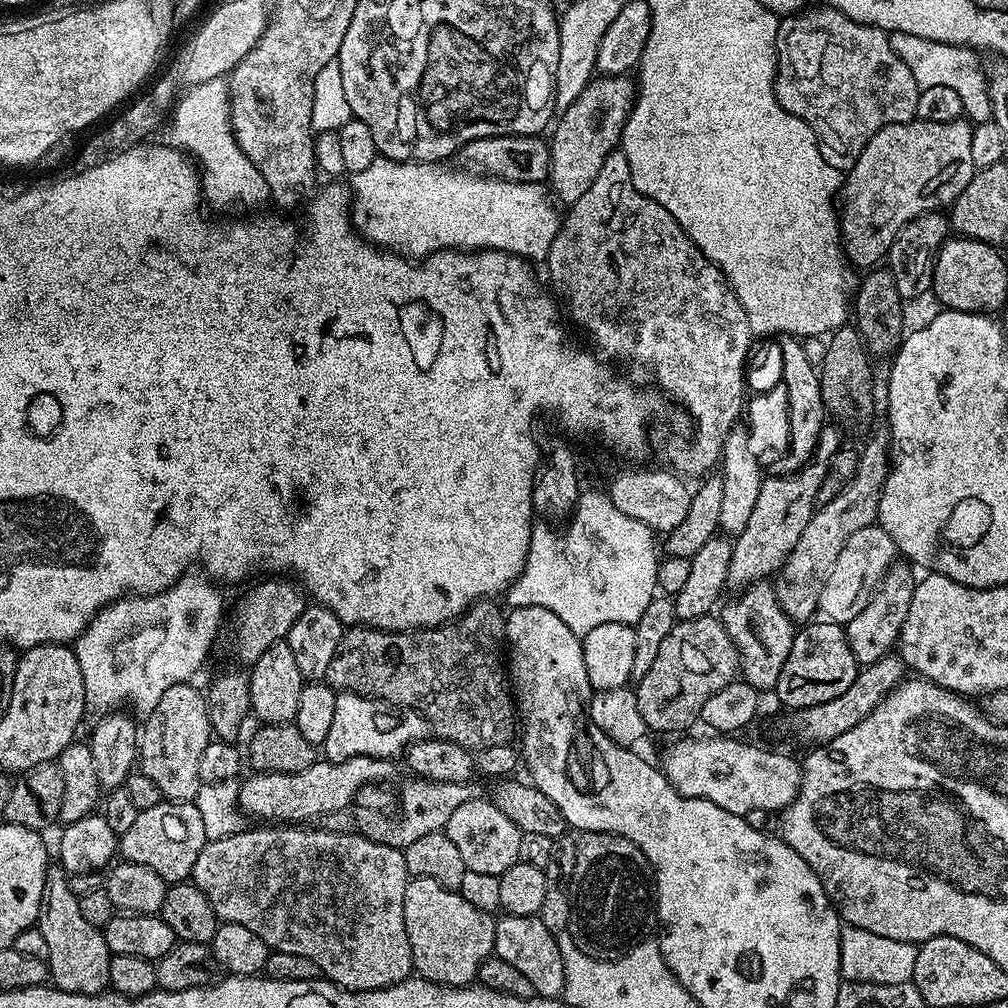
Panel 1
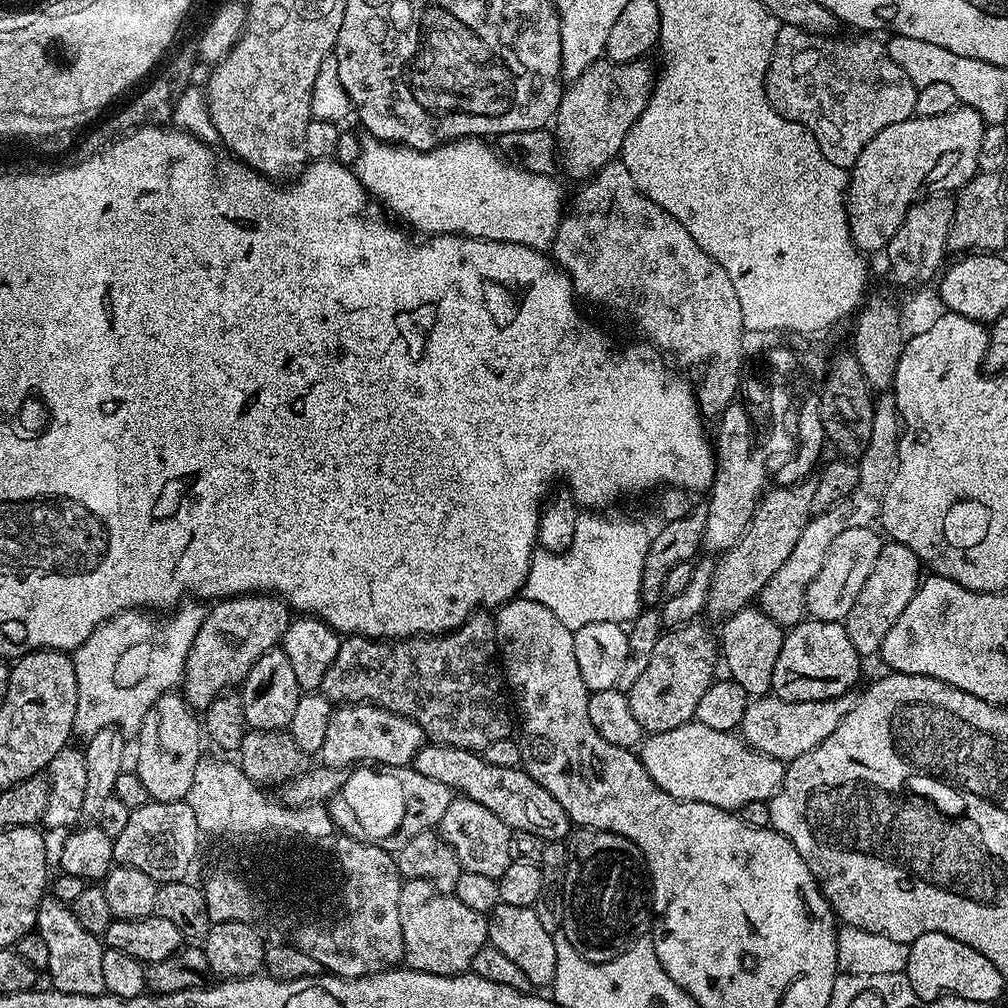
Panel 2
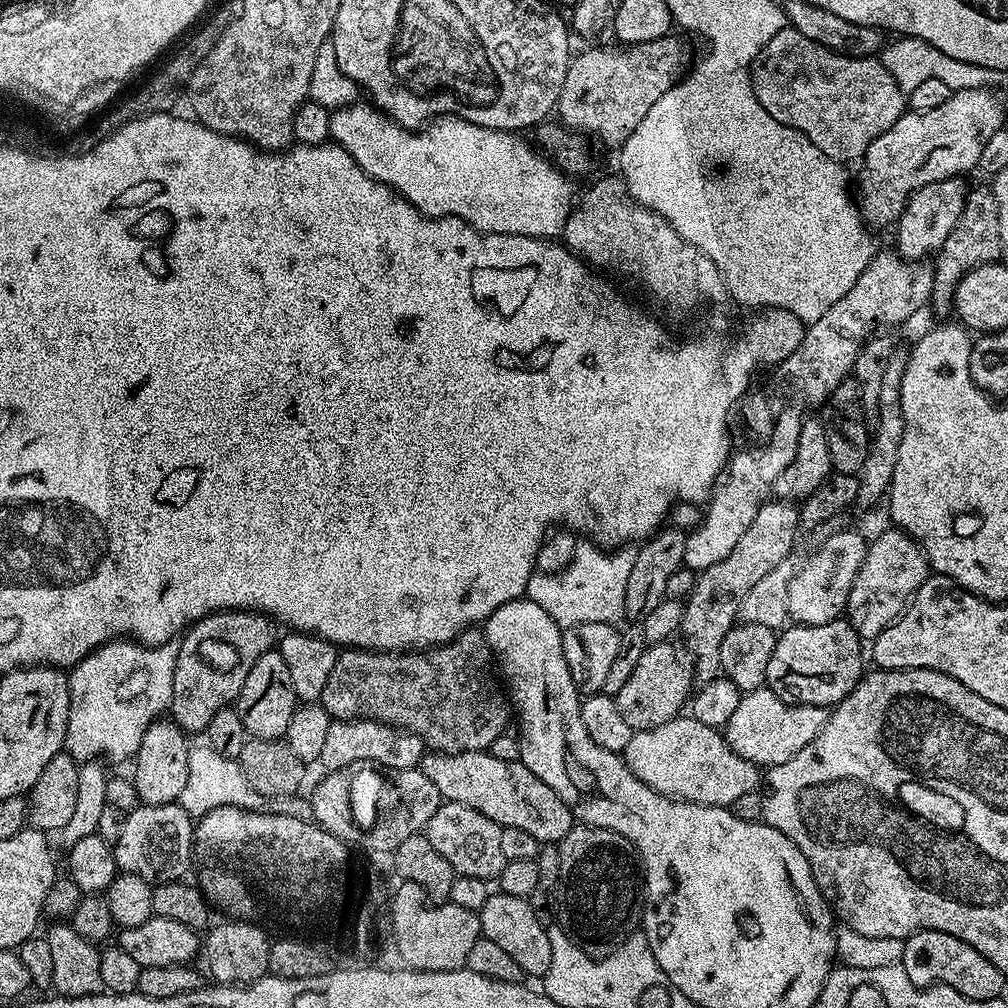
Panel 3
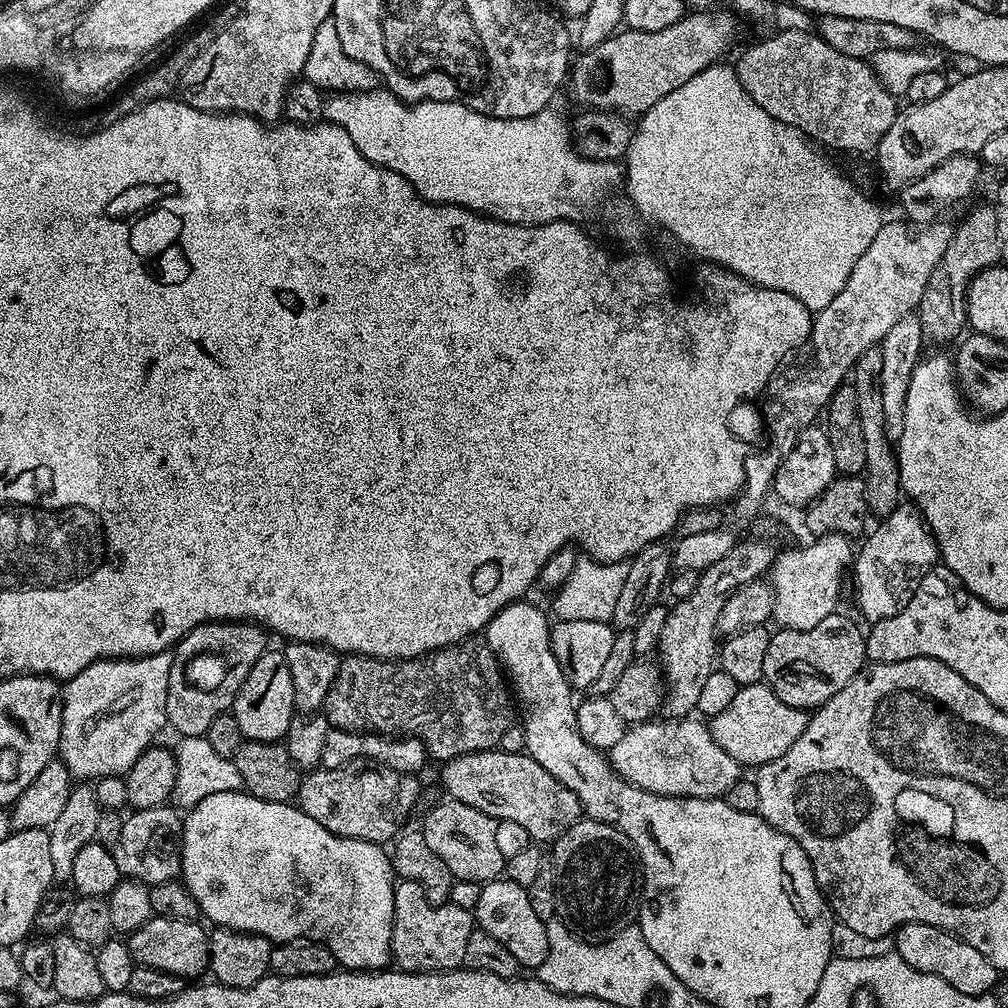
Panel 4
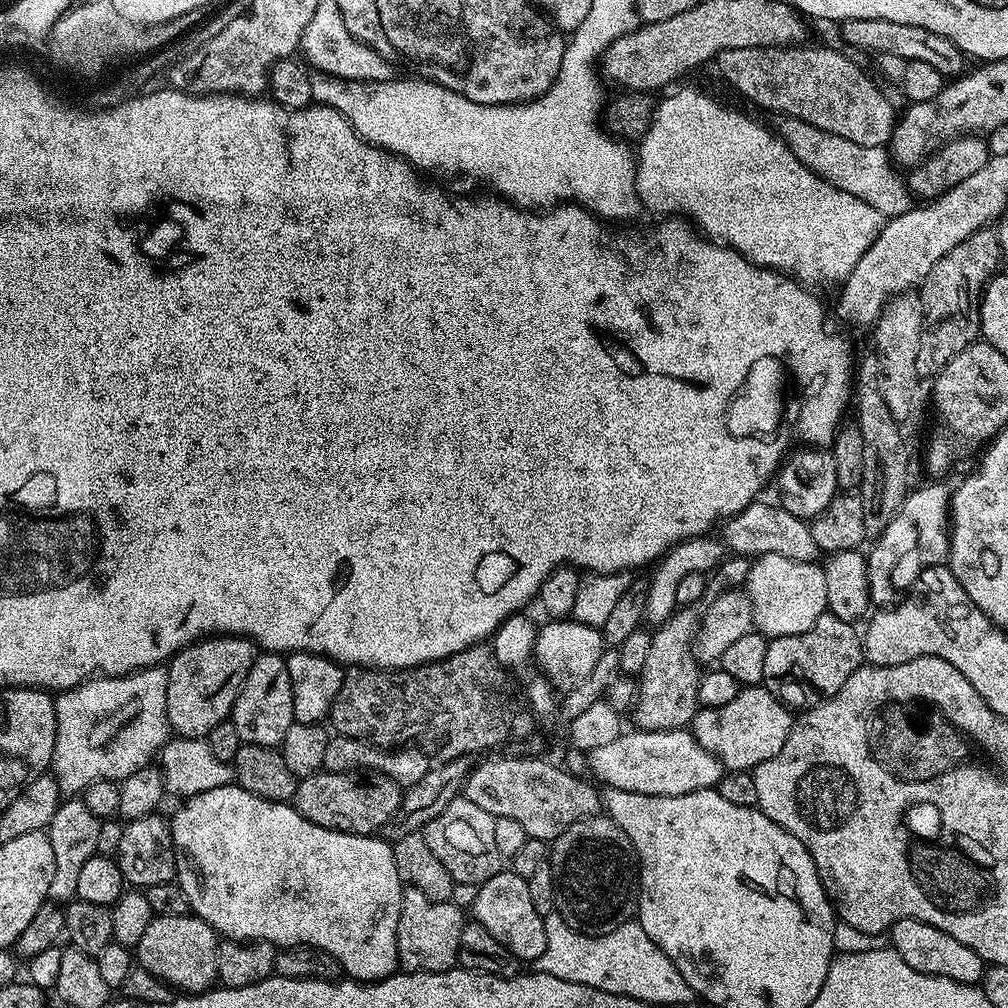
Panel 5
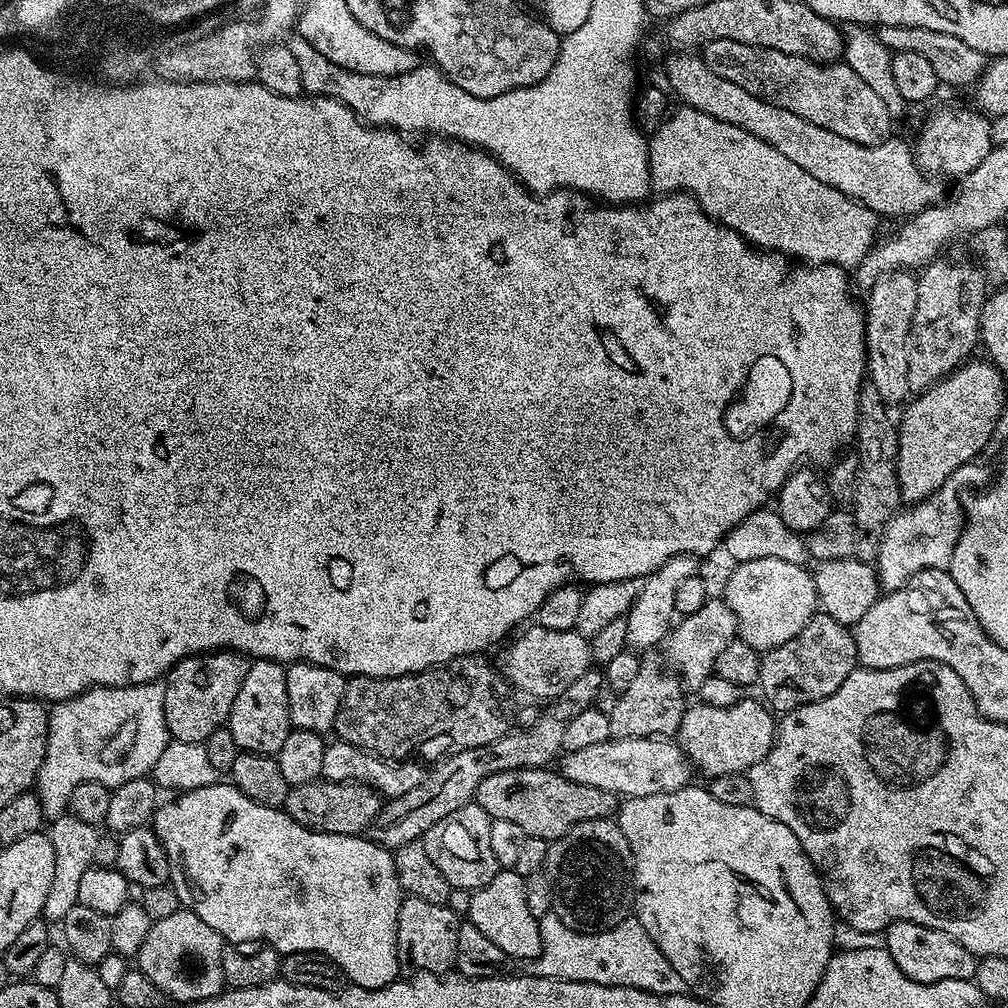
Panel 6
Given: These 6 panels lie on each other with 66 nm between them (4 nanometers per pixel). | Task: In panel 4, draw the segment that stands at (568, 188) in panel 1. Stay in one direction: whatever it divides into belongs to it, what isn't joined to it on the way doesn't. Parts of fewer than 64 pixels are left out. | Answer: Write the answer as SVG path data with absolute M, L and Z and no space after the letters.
M689 11L681 20L674 22L674 26L666 26L666 30L654 30L653 32L634 32L620 30L608 36L600 44L595 44L587 49L580 61L573 63L570 68L570 85L576 100L580 104L587 105L589 109L604 109L608 112L620 113L627 118L639 118L654 106L666 94L678 90L694 74L702 74L710 65L717 63L720 56L736 40L735 15L726 16L722 12L692 12Z

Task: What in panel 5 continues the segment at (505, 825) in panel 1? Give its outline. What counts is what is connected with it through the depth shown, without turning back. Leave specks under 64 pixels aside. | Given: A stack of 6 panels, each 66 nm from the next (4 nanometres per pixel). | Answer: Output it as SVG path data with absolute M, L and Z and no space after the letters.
M457 798L438 814L422 831L430 850L438 857L438 862L450 870L455 883L481 885L494 878L502 870L502 857L498 854L498 845L494 843L494 822L496 817L486 814L482 806L474 806L474 802Z

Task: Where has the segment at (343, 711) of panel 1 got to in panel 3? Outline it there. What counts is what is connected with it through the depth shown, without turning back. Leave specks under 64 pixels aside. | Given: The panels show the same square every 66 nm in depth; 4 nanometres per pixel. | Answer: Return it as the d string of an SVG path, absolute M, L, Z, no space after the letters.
M333 720L330 730L326 730L326 739L322 746L319 767L324 767L325 773L342 770L354 762L366 762L381 768L414 768L419 765L426 751L426 745L418 734L405 732L403 728L395 728L393 724L383 724L380 720Z

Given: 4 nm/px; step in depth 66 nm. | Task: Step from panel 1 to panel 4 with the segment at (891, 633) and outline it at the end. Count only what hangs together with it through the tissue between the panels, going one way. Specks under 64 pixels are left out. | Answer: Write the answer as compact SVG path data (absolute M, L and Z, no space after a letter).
M915 507L896 508L877 524L880 525L872 533L867 533L868 541L855 549L850 565L851 575L856 575L856 604L868 622L898 614L906 603L906 594L911 593L923 576L938 564L936 540Z

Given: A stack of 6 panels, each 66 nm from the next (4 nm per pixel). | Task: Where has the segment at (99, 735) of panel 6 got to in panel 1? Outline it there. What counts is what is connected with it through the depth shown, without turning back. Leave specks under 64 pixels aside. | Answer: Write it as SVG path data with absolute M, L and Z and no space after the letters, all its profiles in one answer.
M185 574L171 584L165 592L155 592L153 596L125 594L113 600L96 613L96 617L86 626L86 630L74 641L74 651L78 667L82 669L82 686L86 686L84 707L89 713L107 714L124 706L129 700L144 714L158 706L158 698L175 684L187 684L192 675L204 664L220 619L224 616L224 596L217 585L207 575Z

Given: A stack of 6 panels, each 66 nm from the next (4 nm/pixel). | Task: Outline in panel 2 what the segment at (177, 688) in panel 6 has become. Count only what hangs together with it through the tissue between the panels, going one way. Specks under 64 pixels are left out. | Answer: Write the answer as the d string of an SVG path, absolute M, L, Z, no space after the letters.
M249 594L247 596L229 596L226 600L215 601L205 611L202 630L198 630L198 638L194 638L194 646L190 646L190 654L186 658L182 695L193 709L203 710L210 706L216 696L227 693L235 686L243 685L248 672L271 648L283 641L290 623L290 609L278 596L271 594Z

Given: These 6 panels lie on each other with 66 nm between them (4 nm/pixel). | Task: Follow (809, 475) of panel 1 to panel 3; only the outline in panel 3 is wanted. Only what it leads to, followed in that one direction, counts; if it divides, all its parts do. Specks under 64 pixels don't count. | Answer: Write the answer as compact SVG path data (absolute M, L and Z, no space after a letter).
M772 498L758 509L758 518L750 522L750 527L747 528L746 534L742 534L741 540L734 545L734 550L730 550L730 554L726 554L722 562L714 562L714 566L697 575L694 590L684 604L684 617L680 623L680 632L685 640L683 643L694 657L694 680L697 685L710 682L720 672L722 638L726 638L726 634L737 623L742 598L746 598L746 593L762 578L766 578L766 574L770 574L770 570L774 570L778 562L793 555L792 543L796 540L796 527L801 527L801 524L800 509L795 503Z

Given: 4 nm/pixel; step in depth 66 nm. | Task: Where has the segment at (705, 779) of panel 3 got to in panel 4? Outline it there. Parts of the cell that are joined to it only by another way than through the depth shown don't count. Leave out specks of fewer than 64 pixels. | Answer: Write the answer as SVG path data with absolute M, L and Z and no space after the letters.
M668 718L665 724L649 722L631 725L622 734L622 739L610 749L612 768L627 784L633 784L647 792L659 796L689 796L714 800L724 798L728 792L742 779L742 766L714 742L709 725L696 718Z

